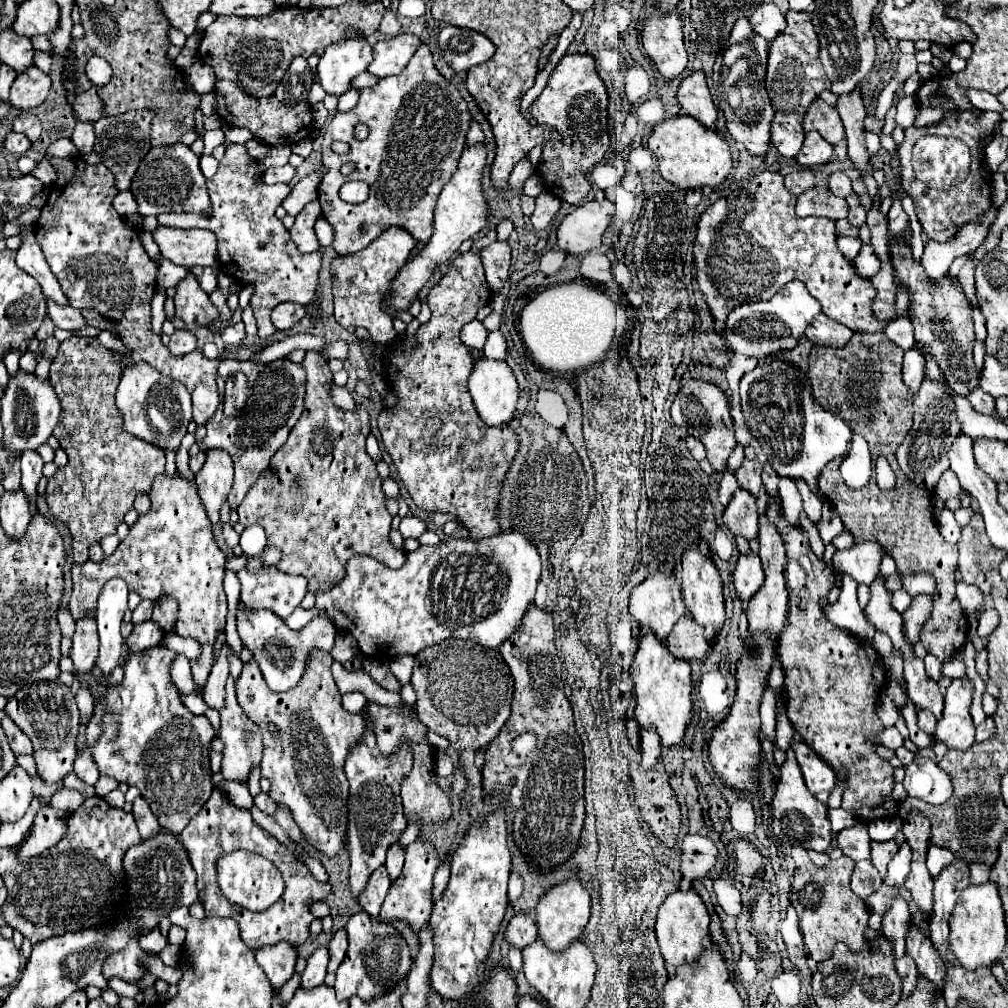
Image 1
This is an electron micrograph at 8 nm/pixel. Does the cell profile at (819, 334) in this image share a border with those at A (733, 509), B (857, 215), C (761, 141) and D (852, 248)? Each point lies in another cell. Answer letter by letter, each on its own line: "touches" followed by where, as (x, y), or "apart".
A: apart
B: apart
C: apart
D: apart

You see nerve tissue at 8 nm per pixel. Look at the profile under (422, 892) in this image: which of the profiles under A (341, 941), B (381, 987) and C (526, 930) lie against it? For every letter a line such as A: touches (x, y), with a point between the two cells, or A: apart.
A: apart
B: touches (384, 921)
C: apart

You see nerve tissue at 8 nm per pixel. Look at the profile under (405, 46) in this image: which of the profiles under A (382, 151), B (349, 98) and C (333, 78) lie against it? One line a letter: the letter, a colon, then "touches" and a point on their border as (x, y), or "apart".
A: touches (405, 65)
B: apart
C: touches (372, 59)

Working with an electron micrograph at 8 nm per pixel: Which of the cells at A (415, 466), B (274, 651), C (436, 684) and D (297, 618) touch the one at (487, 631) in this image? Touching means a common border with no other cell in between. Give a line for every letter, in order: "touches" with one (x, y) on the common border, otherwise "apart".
A: touches (485, 537)
B: touches (331, 622)
C: touches (460, 639)
D: touches (320, 609)

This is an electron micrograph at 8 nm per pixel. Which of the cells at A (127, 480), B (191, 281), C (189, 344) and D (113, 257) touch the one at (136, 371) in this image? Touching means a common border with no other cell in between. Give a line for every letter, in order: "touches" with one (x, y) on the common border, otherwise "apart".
A: touches (121, 420)
B: apart
C: apart
D: touches (169, 376)

